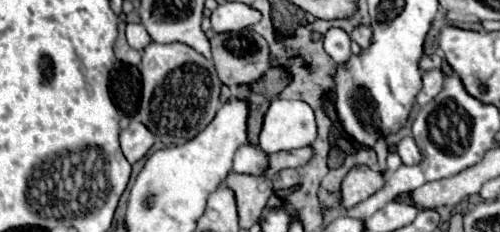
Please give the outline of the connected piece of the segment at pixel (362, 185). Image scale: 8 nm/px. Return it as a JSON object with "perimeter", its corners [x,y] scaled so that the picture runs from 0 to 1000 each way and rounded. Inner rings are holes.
{"perimeter":[[[734,711],[706,720],[682,789],[686,892],[706,892],[710,875],[750,841],[766,797],[770,797],[770,754],[762,737],[750,737]]]}

